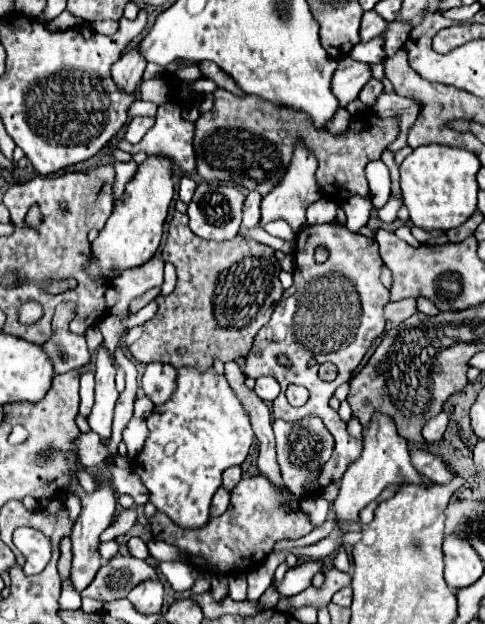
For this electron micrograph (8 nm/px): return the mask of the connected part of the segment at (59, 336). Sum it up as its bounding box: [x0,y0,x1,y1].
[43,302,91,374]

